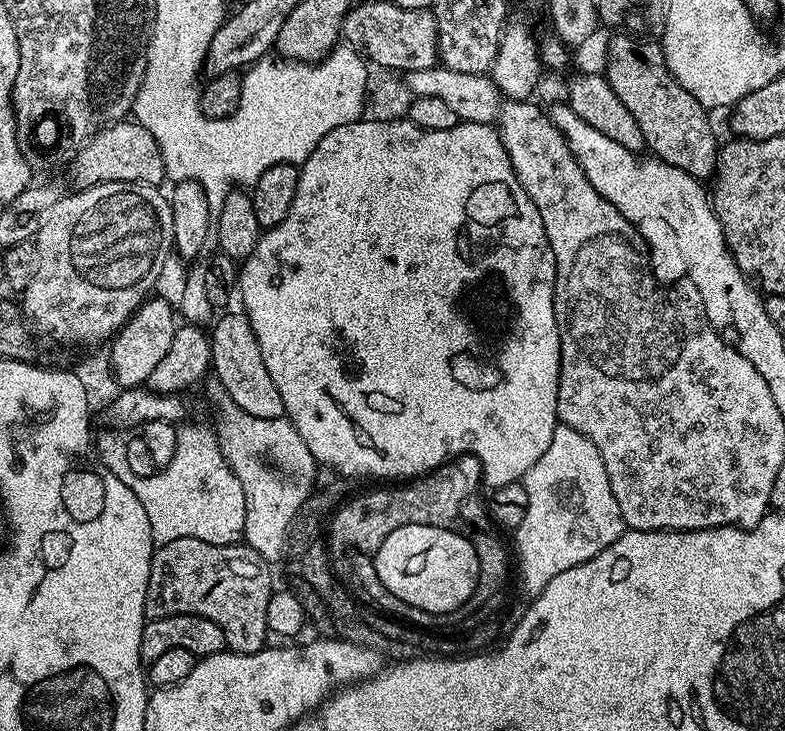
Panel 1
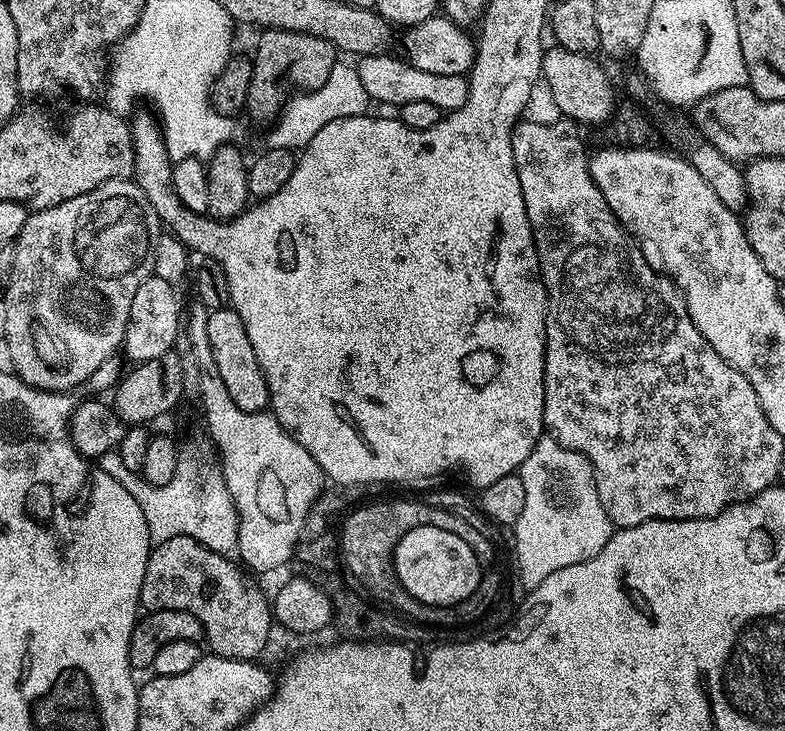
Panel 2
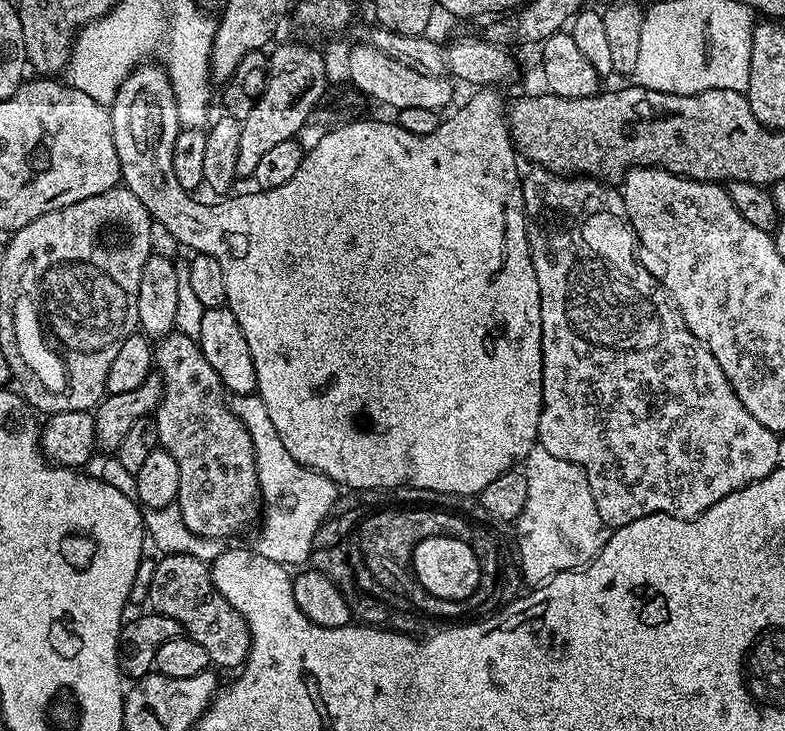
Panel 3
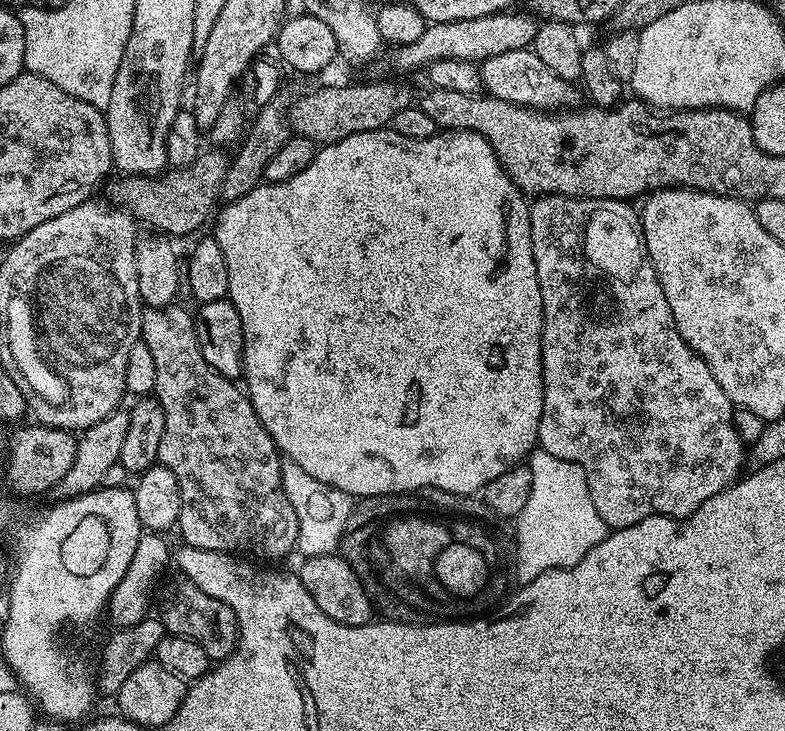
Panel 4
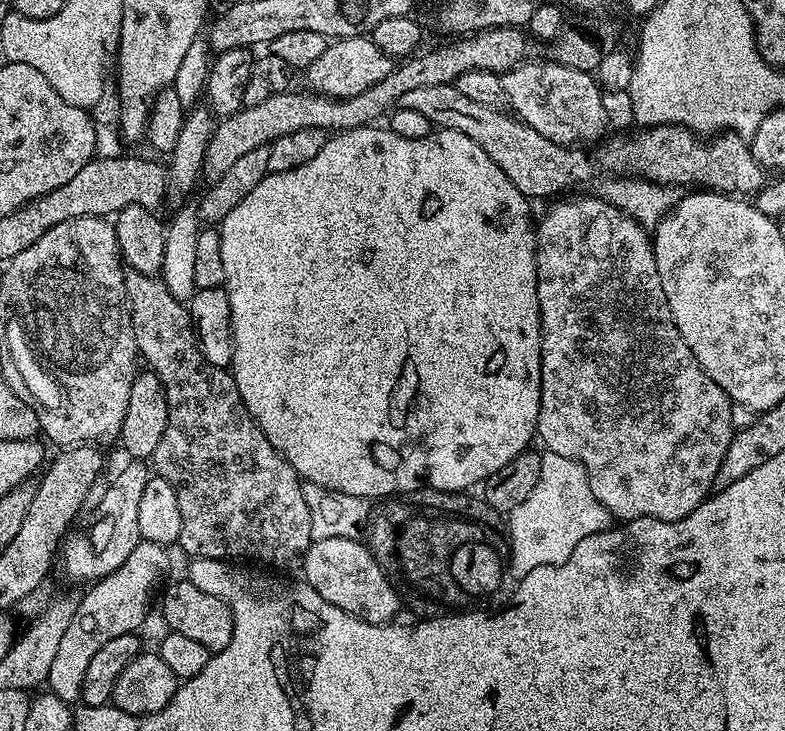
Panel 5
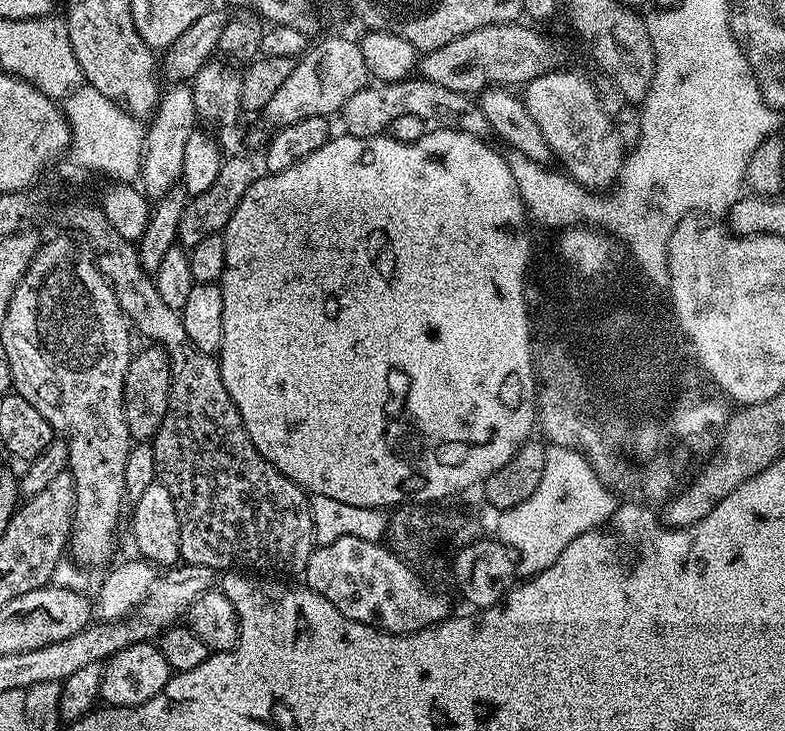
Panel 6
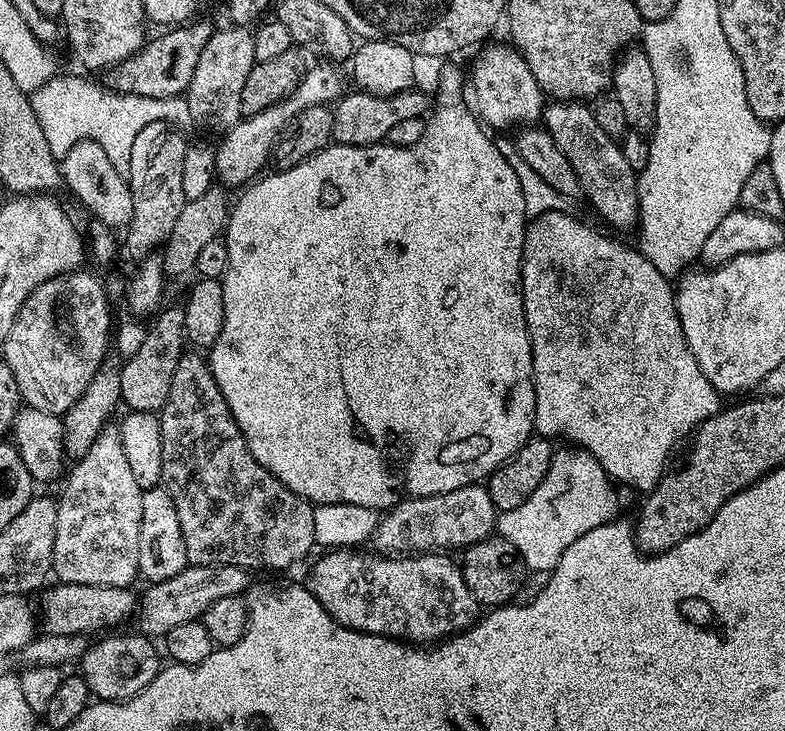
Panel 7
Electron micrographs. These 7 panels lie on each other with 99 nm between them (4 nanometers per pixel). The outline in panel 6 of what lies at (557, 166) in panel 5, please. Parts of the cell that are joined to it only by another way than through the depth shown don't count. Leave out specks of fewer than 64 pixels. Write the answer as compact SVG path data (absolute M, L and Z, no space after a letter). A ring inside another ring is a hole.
M419 74L389 84L372 82L368 87L358 90L358 94L354 94L354 98L350 98L350 102L346 102L342 110L343 131L350 136L379 136L387 133L394 118L405 114L415 114L425 122L438 122L439 127L453 128L471 136L484 138L490 132L479 103L471 95L458 90L449 90L447 86L438 86L438 82L430 82Z

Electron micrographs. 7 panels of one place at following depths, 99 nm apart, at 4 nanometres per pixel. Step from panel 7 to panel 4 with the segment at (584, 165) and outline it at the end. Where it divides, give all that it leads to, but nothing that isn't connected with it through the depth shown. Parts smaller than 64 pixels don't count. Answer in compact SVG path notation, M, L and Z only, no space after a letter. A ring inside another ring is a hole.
M519 48L494 55L493 58L481 61L479 70L483 91L494 98L541 110L568 110L577 103L577 85L554 74L533 49Z

